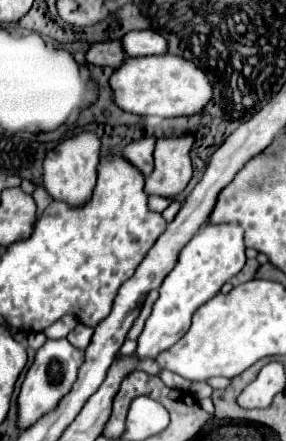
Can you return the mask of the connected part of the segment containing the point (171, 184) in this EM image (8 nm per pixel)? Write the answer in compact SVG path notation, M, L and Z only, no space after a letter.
M184 132L178 138L160 138L154 150L154 172L146 178L146 192L164 198L180 194L192 178L190 150L194 132Z

